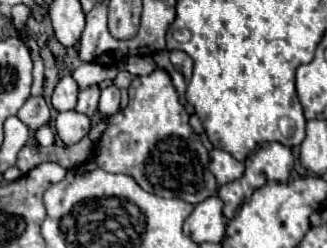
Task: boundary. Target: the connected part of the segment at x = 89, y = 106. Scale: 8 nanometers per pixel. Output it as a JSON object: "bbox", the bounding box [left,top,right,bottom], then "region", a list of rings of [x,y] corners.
{"bbox":[75,85,101,117],"region":[[[91,85],[91,87],[83,89],[83,91],[79,91],[79,101],[77,101],[77,107],[75,107],[75,111],[81,111],[81,113],[85,113],[85,115],[93,117],[93,113],[97,111],[99,93],[101,93],[99,85]]]}

